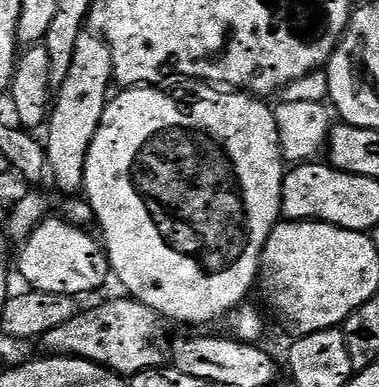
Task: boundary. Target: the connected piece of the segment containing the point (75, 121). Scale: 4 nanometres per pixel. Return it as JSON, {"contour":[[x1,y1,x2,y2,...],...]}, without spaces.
{"contour":[[85,33,77,37,77,49,73,49,73,65,69,65,69,77,65,77,62,86,57,89,49,122,45,127,49,175,51,179,55,178,56,185,63,191,78,192,82,188,89,149,101,126,101,117,112,94,111,87,113,57,107,40,99,33]]}

